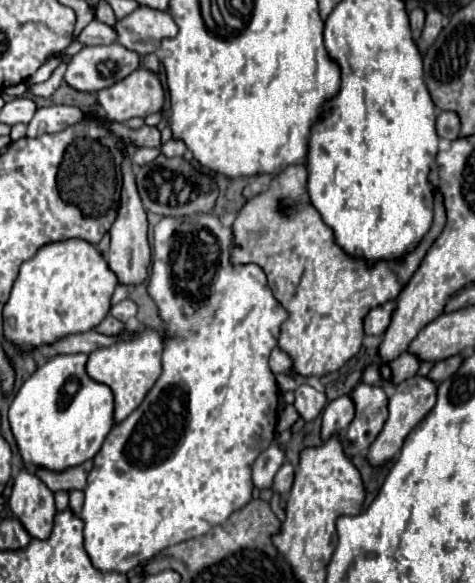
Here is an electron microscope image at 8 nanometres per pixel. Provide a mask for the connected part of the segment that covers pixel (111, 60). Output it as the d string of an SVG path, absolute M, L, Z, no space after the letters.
M118 43L90 45L76 53L68 65L66 81L82 93L96 93L126 79L140 67L140 55Z

